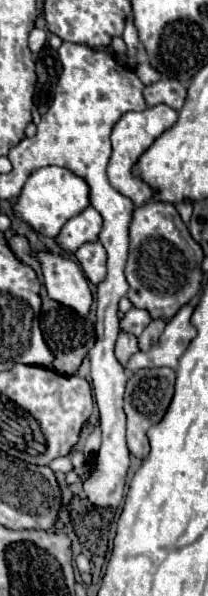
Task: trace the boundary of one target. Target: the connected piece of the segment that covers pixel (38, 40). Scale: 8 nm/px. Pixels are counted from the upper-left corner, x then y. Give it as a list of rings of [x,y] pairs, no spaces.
[[[33,29],[33,31],[29,33],[29,49],[31,49],[33,53],[39,53],[41,47],[45,45],[45,41],[47,41],[47,35],[45,35],[43,29]]]

